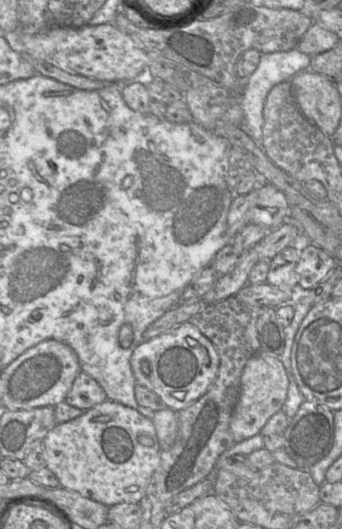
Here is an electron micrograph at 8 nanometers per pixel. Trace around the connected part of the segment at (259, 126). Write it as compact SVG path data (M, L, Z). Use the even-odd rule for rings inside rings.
M297 48L283 52L261 54L256 70L248 77L240 79L239 104L243 110L243 122L240 127L257 143L261 145L263 136L263 109L270 90L281 82L290 80L297 73L308 70L311 56L300 52Z

